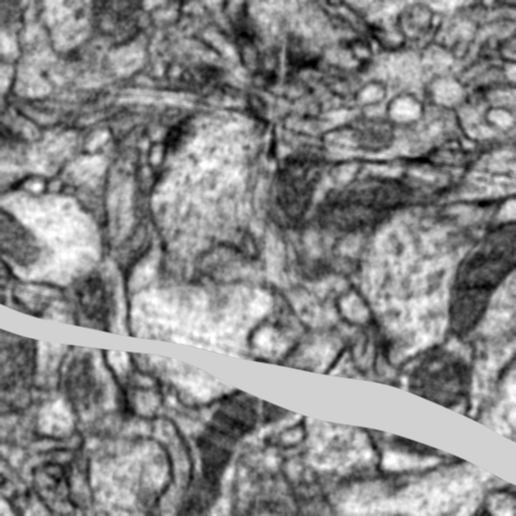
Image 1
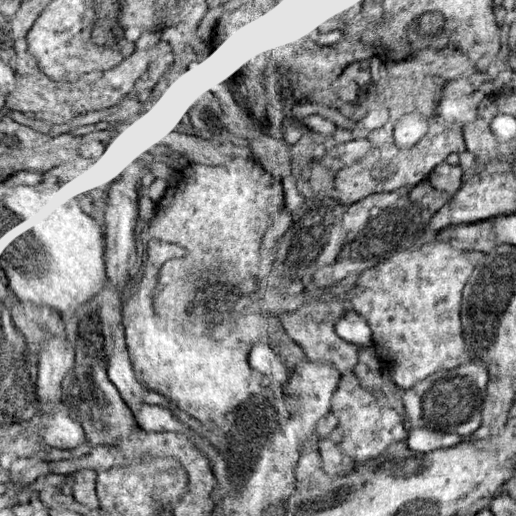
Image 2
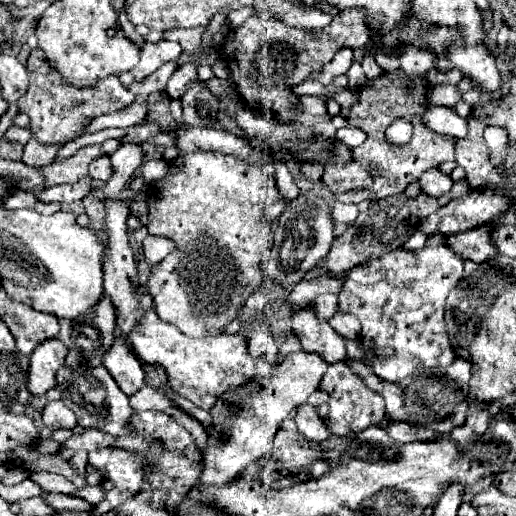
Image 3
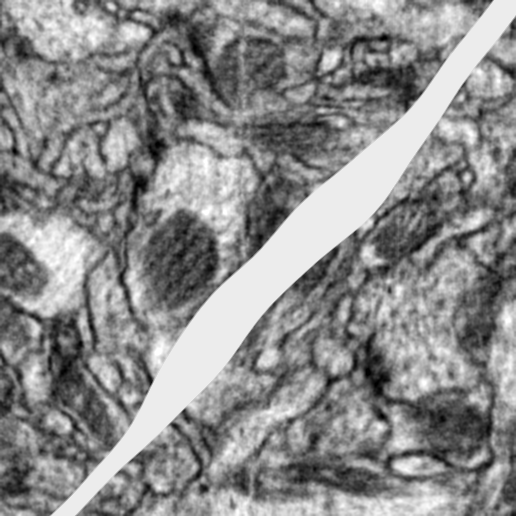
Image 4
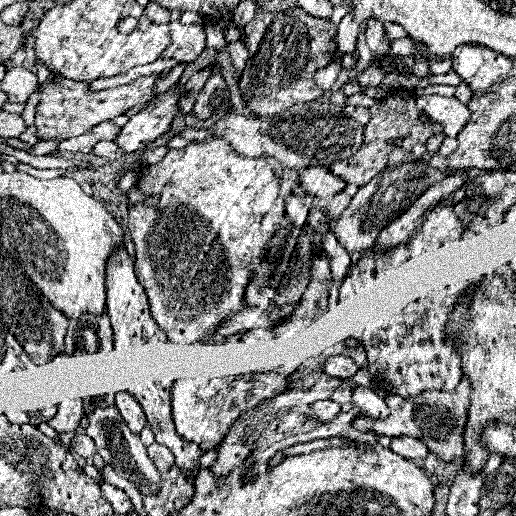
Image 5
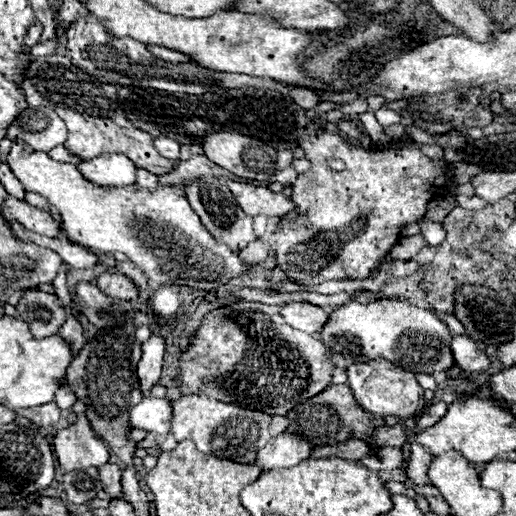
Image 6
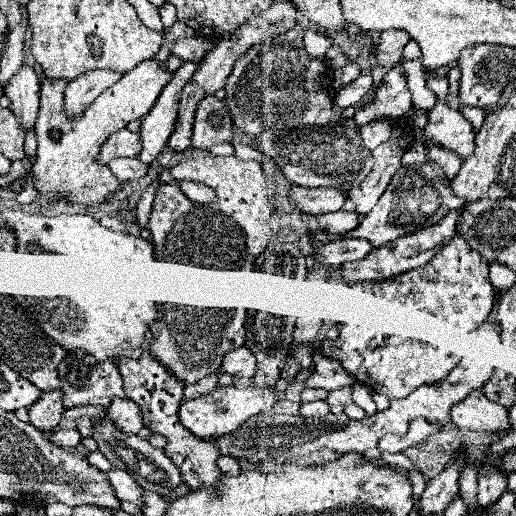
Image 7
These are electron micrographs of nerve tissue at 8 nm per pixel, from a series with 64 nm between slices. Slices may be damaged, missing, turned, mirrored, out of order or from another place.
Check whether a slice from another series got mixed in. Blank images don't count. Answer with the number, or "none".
6

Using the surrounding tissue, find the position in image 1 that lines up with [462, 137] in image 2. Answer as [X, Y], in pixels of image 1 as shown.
[460, 127]

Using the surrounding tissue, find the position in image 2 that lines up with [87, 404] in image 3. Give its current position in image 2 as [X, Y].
[96, 422]

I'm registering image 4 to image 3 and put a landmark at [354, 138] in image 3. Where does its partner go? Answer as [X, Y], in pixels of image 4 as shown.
[334, 123]

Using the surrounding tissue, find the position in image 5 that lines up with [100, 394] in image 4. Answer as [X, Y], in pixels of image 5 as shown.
[121, 423]

